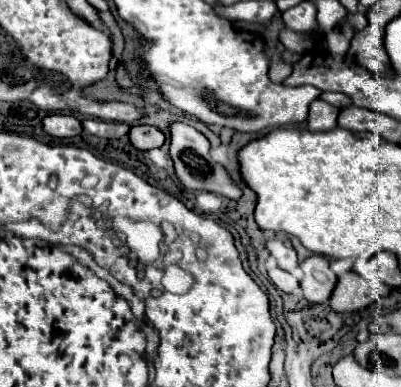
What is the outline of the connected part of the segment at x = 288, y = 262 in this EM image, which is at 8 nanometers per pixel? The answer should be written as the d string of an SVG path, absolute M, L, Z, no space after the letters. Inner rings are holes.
M279 239L265 241L265 249L275 257L277 265L285 271L293 271L297 267L297 253L293 247L285 247Z

